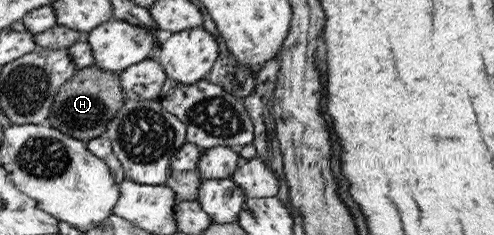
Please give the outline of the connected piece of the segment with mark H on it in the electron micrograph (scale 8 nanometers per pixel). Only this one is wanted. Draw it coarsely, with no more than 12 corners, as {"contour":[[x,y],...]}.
{"contour":[[79,69],[47,124],[85,142],[123,107],[120,73]]}

